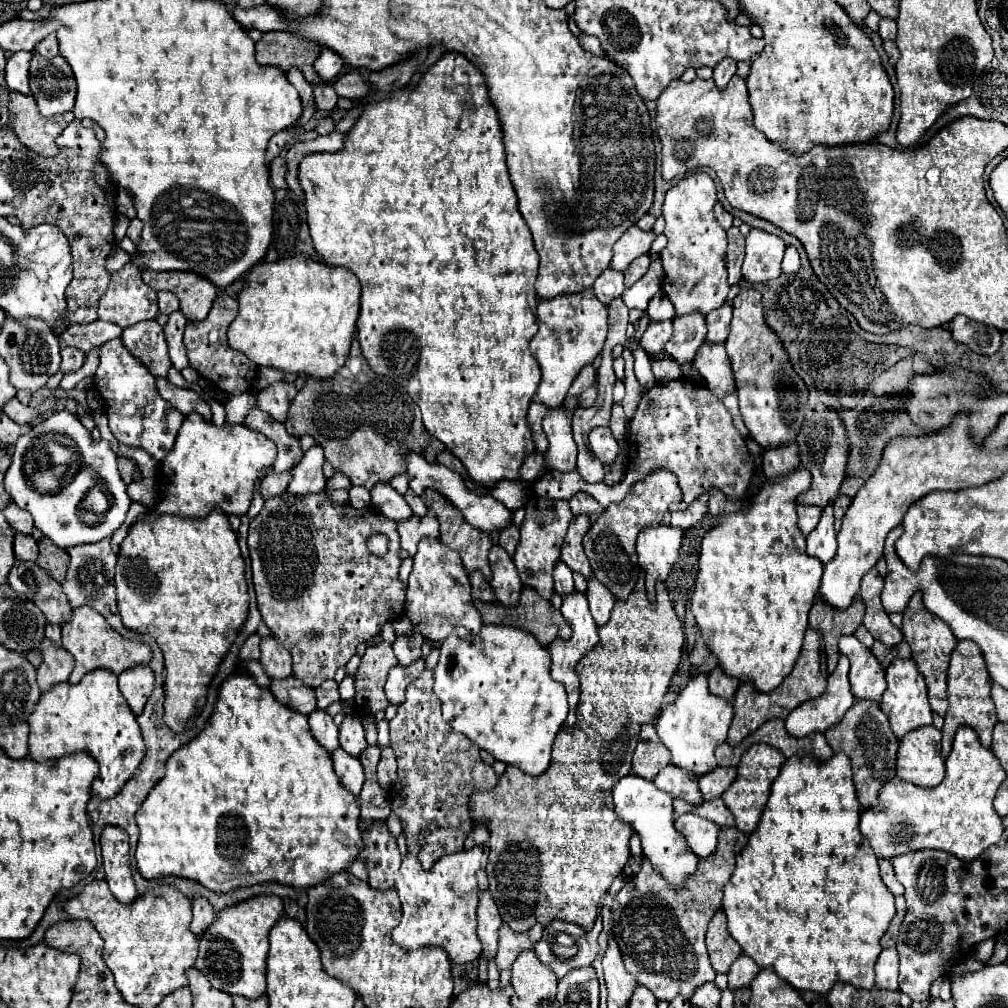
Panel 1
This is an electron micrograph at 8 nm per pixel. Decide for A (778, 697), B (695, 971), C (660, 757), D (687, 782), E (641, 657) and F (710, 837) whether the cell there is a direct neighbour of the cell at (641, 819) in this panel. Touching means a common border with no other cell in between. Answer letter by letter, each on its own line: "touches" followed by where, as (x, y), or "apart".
A: apart
B: touches (664, 877)
C: touches (641, 776)
D: touches (662, 789)
E: touches (614, 805)
F: touches (684, 840)

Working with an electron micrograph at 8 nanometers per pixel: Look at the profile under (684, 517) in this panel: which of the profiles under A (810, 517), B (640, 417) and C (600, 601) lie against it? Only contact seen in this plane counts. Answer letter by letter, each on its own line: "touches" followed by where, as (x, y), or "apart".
A: apart
B: touches (698, 495)
C: apart

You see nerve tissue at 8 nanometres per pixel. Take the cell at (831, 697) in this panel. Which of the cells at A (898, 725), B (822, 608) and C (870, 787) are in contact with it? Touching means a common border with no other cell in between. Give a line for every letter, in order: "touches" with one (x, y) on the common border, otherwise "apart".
A: apart
B: touches (836, 663)
C: touches (841, 718)

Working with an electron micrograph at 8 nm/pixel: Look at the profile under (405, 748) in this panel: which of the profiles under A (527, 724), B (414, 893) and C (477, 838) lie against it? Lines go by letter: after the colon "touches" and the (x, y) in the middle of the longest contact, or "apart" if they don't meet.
A: touches (447, 721)
B: touches (434, 861)
C: touches (467, 834)

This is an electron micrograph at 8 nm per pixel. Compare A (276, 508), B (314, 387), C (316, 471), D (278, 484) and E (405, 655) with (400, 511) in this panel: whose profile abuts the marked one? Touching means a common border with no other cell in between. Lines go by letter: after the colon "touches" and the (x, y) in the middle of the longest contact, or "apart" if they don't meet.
A: touches (384, 514)
B: touches (379, 481)
C: apart
D: apart
E: apart

